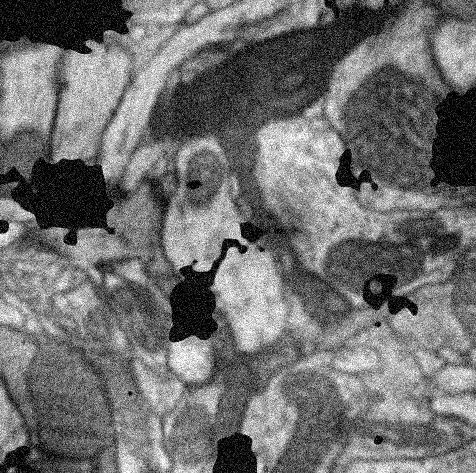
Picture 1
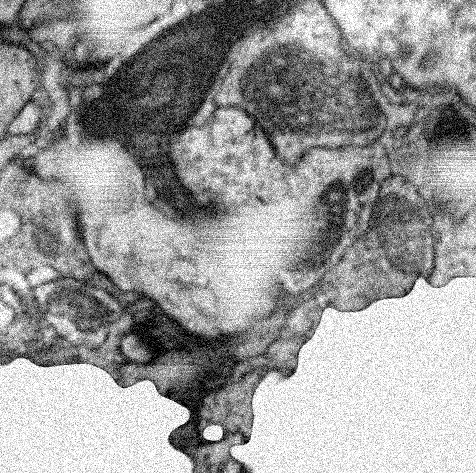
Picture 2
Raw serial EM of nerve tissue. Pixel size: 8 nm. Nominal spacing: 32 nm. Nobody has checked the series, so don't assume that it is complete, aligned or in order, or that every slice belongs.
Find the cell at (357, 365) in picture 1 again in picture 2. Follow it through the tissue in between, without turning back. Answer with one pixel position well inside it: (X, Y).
(285, 350)

